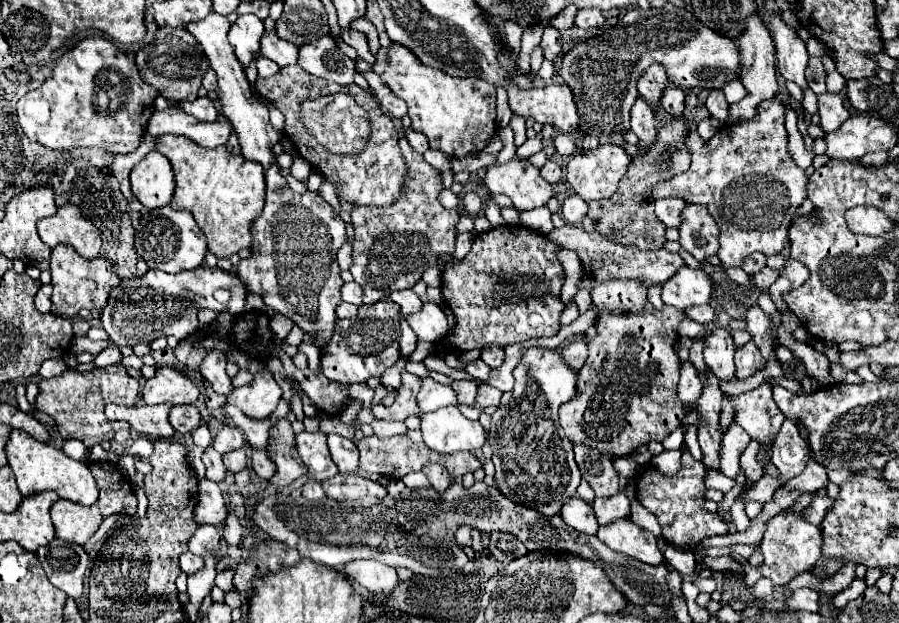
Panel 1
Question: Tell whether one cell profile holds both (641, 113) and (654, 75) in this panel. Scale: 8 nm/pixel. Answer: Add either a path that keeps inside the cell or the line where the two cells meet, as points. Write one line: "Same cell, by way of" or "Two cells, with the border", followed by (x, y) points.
Two cells, with the border (637, 94), (640, 94), (642, 97), (645, 97), (646, 101), (650, 102), (652, 109), (655, 111)

